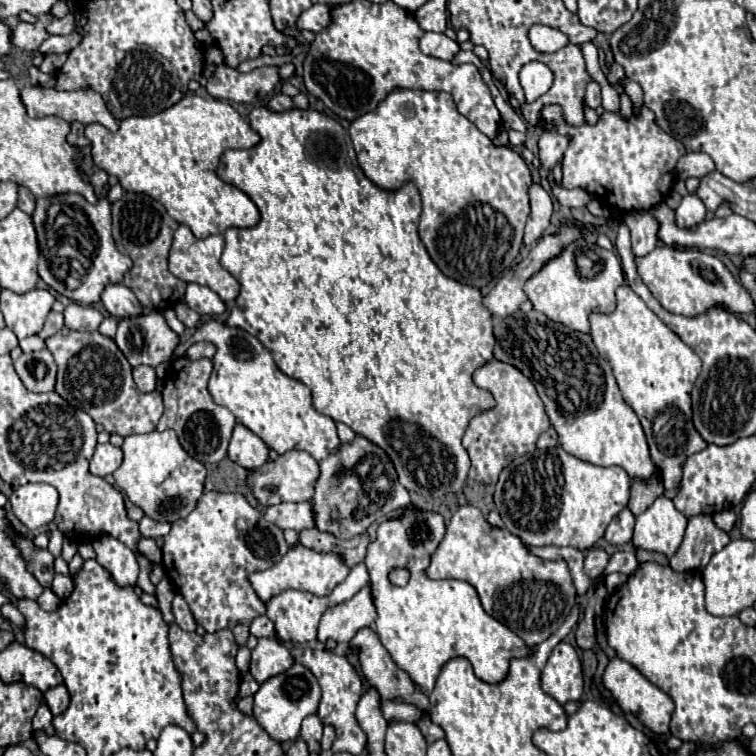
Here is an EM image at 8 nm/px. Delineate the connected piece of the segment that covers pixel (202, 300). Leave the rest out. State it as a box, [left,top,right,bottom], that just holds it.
[184,283,226,315]

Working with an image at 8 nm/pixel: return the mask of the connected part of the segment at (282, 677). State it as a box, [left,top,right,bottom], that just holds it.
[252,663,320,743]

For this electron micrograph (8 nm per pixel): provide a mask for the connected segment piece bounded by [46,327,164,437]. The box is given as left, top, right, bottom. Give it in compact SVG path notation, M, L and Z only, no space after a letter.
M62 327L46 339L46 347L58 365L56 393L74 409L88 413L108 433L118 433L122 437L134 433L150 433L156 429L164 411L162 395L158 391L138 391L132 379L132 365L118 349L114 339L102 335L100 331L88 333Z

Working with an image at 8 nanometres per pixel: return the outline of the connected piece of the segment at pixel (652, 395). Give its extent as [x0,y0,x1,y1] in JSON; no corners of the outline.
[588,283,708,499]

